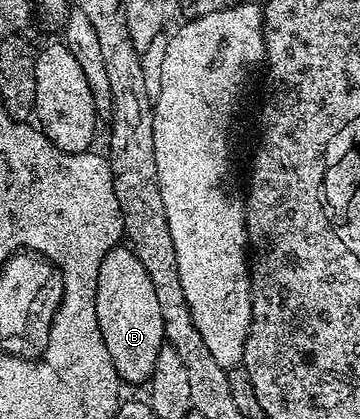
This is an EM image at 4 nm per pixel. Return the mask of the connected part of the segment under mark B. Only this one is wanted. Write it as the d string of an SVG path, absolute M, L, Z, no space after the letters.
M128 246L112 247L99 265L95 317L99 321L103 345L107 345L107 353L111 353L111 365L115 365L118 380L122 384L148 384L155 369L155 357L159 357L159 349L166 346L163 312L159 310L147 269L143 269L139 257L135 257Z

